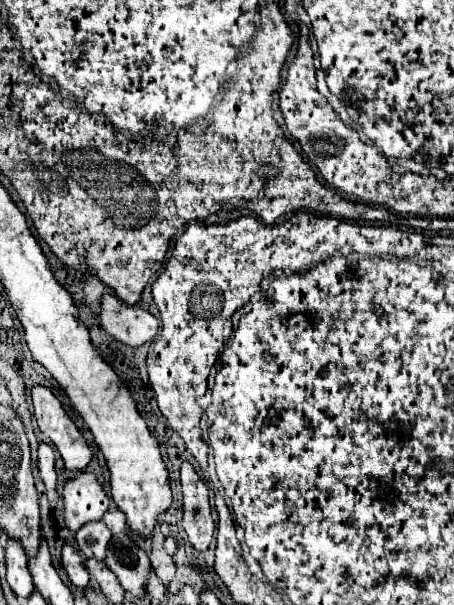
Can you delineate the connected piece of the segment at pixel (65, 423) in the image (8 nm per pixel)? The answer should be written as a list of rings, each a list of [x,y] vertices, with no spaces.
[[[44,385],[32,387],[32,401],[40,431],[52,439],[64,459],[66,469],[82,471],[90,463],[92,451],[74,421],[66,415],[62,403]]]

